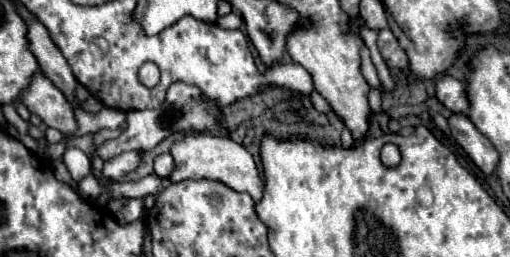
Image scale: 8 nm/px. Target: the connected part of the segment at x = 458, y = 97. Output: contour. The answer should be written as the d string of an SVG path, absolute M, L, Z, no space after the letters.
M441 76L437 80L437 100L449 108L455 114L467 114L469 112L469 94L463 82L459 82L453 76Z

